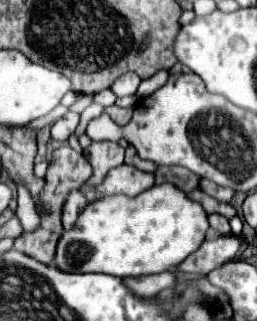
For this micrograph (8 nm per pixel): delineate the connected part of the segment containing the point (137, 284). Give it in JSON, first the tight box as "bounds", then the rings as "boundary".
{"bounds":[124,272,176,298],"boundary":[[[160,272],[160,274],[126,278],[124,284],[130,286],[130,290],[134,290],[134,292],[140,294],[140,296],[156,298],[162,290],[176,286],[176,276],[174,276],[174,272]]]}

